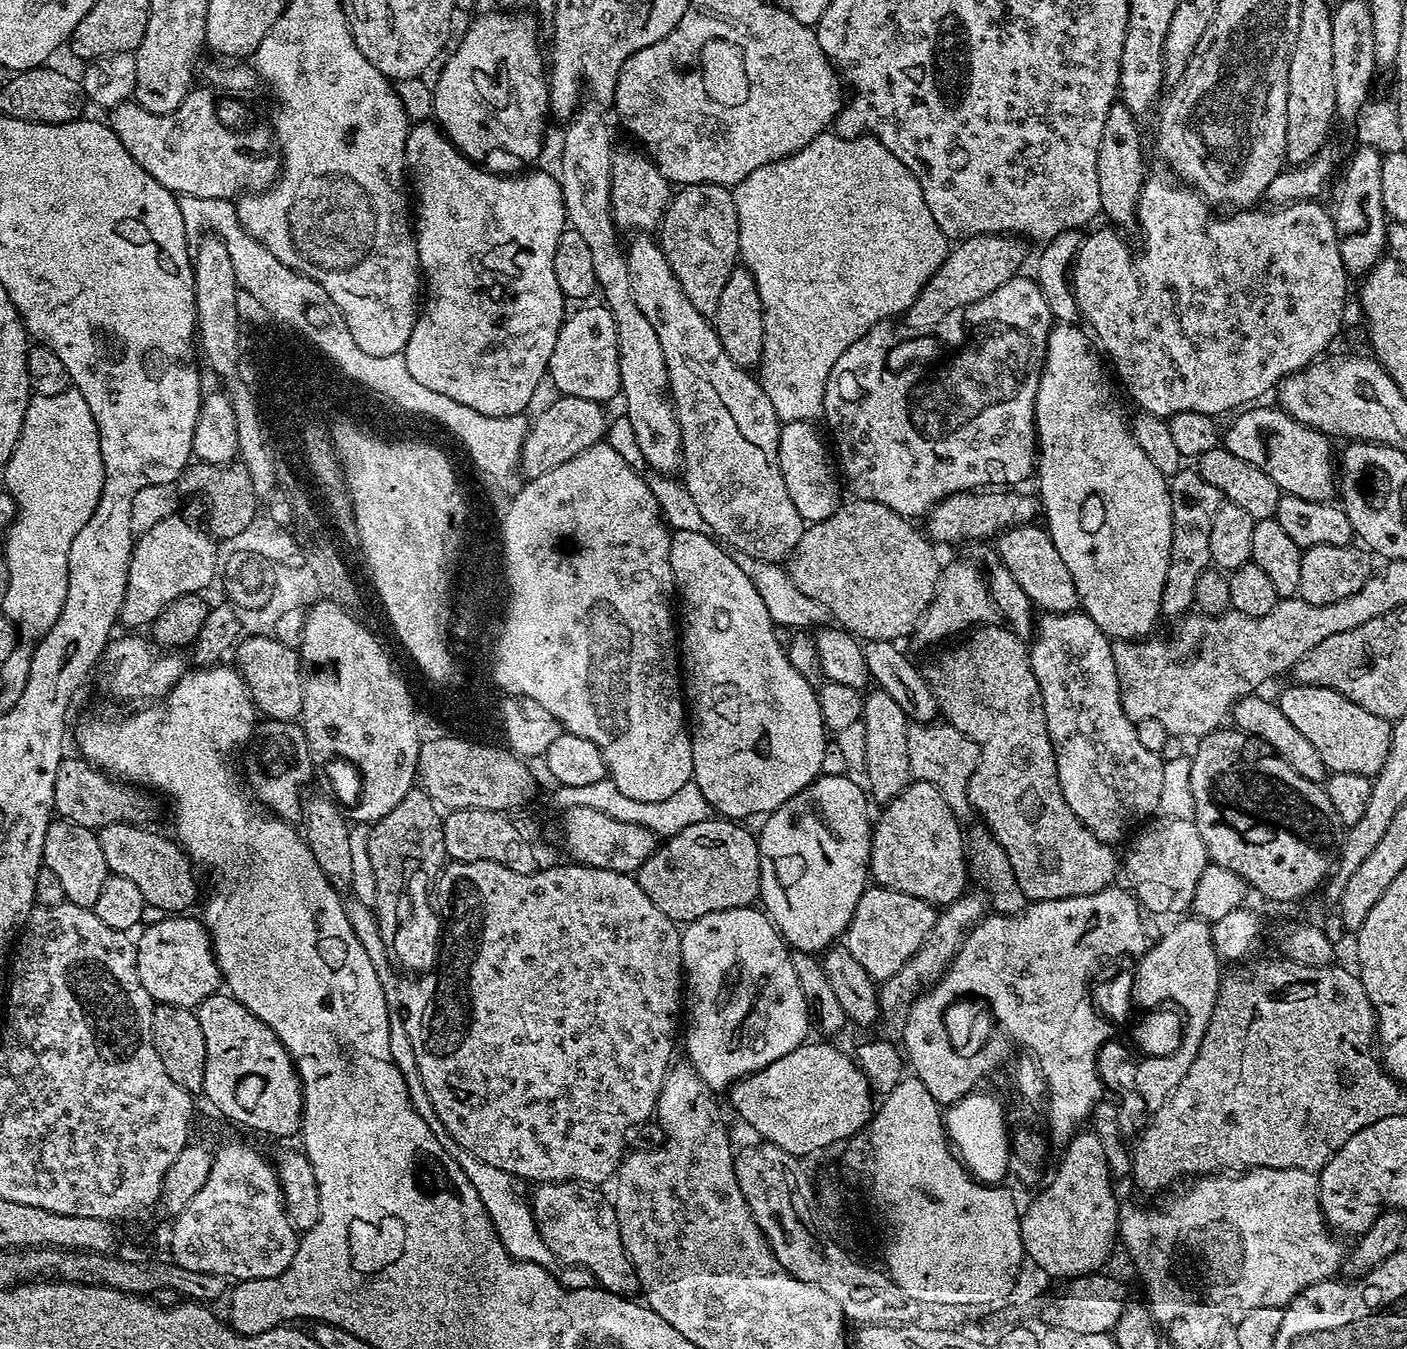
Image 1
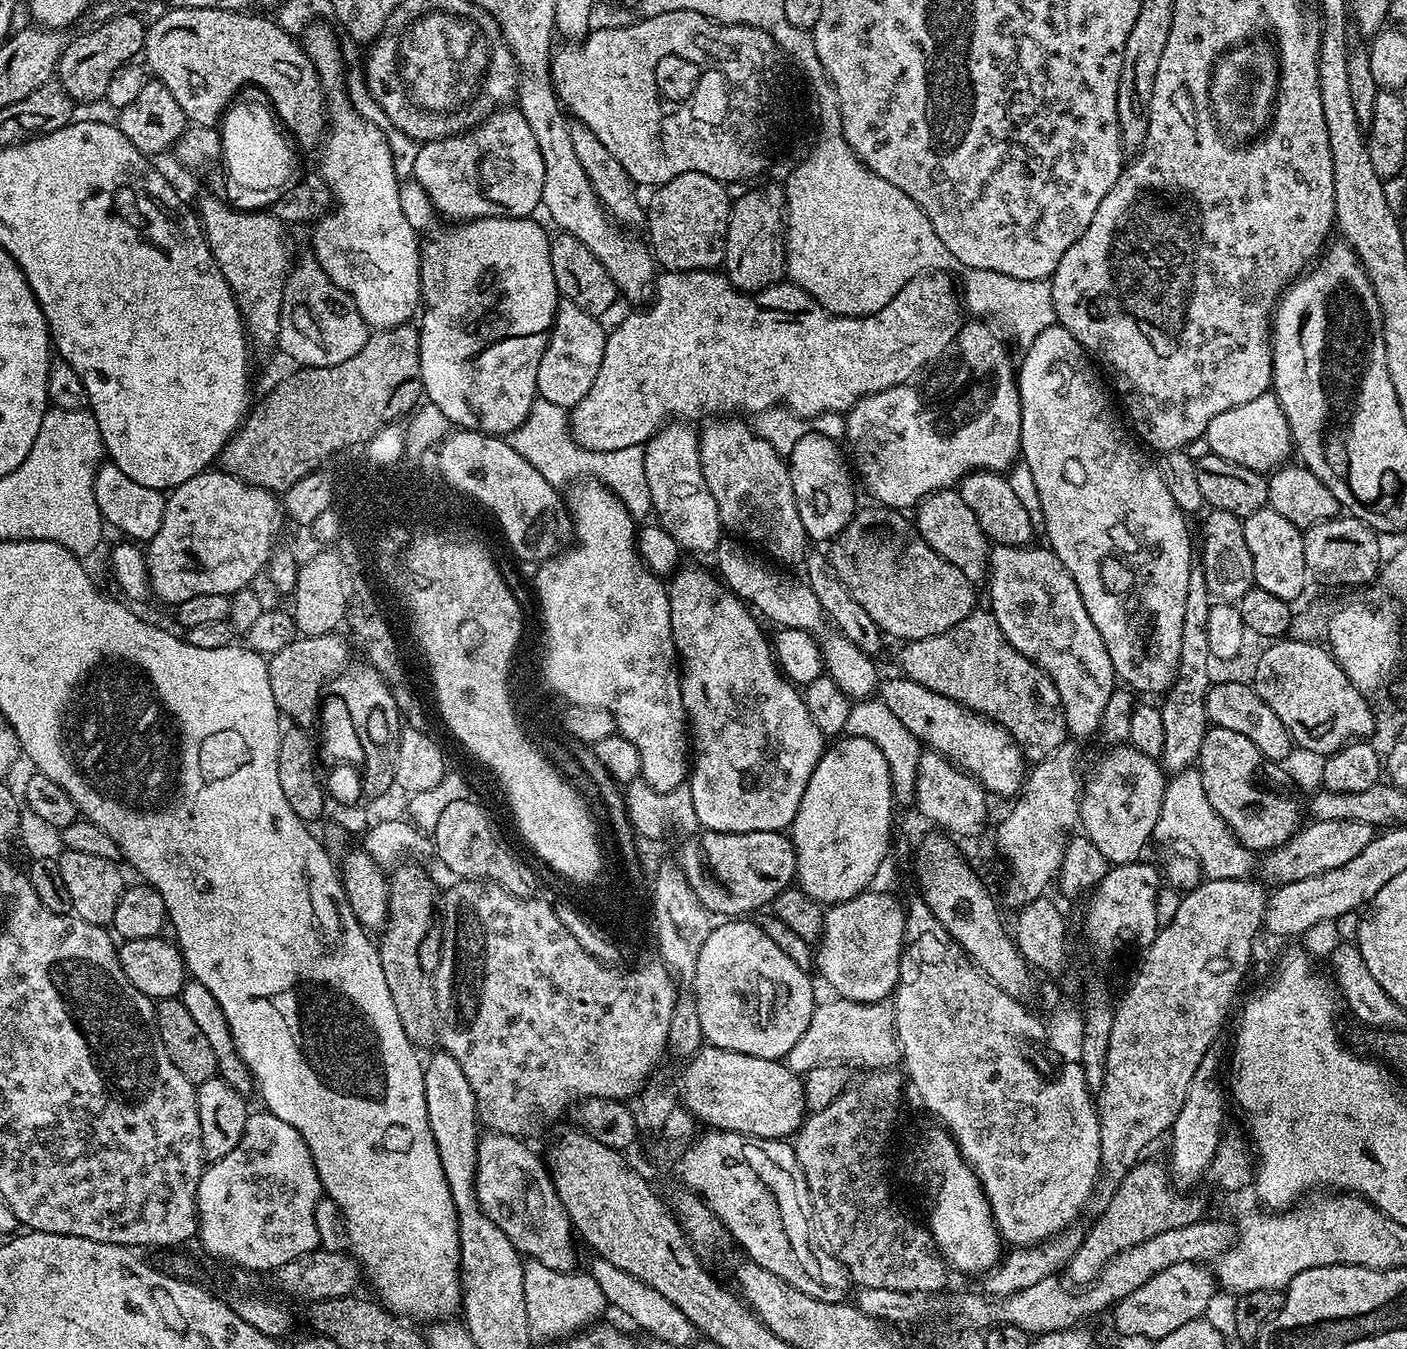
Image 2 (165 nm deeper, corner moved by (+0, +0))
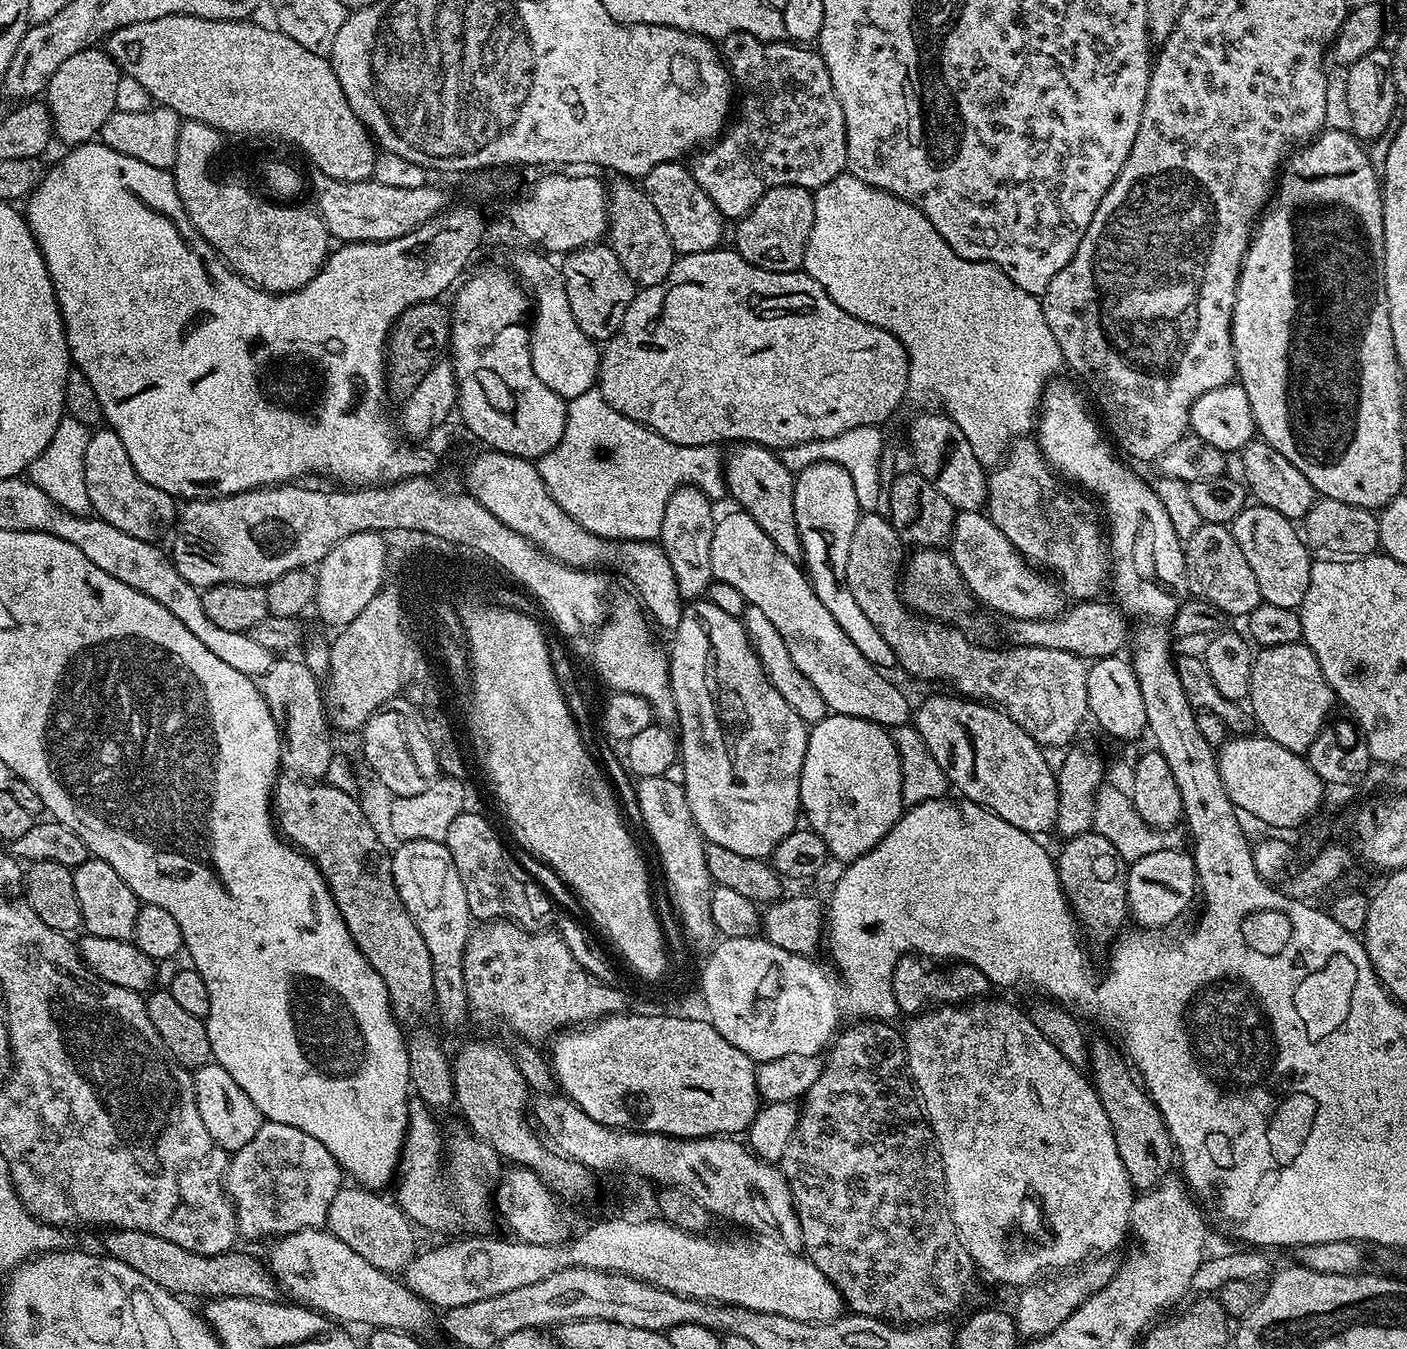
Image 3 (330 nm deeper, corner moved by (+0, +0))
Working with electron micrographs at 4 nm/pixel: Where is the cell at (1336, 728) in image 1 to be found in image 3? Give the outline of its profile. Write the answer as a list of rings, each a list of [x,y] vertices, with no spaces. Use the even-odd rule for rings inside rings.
[[[1301,642],[1290,646],[1270,646],[1260,648],[1255,653],[1250,674],[1250,690],[1248,691],[1247,703],[1250,707],[1250,716],[1263,735],[1268,736],[1278,746],[1286,746],[1286,750],[1307,753],[1308,747],[1318,738],[1318,734],[1329,723],[1333,715],[1334,693],[1332,687],[1324,680],[1322,670],[1318,666],[1318,658],[1308,649],[1308,645]]]

